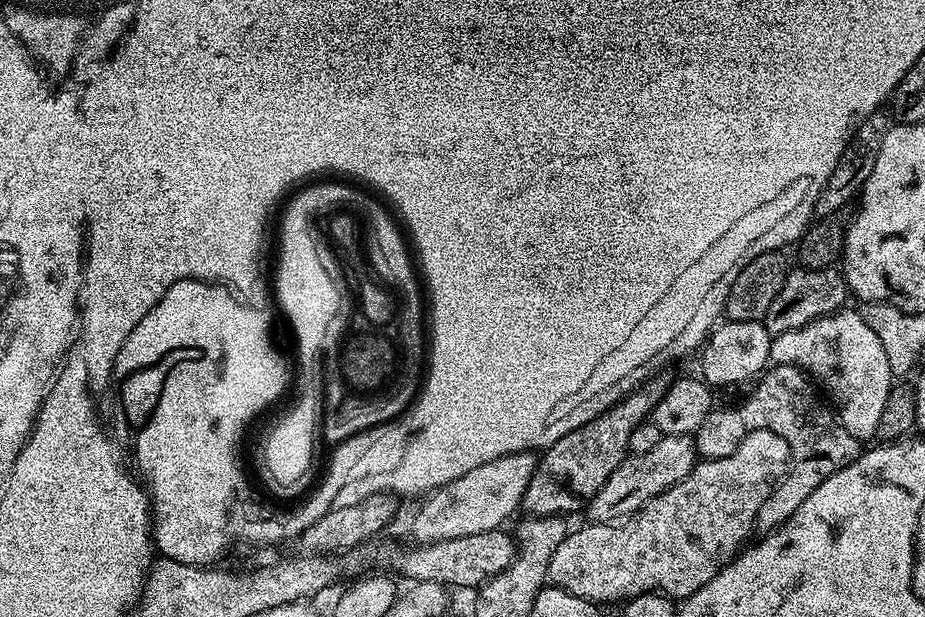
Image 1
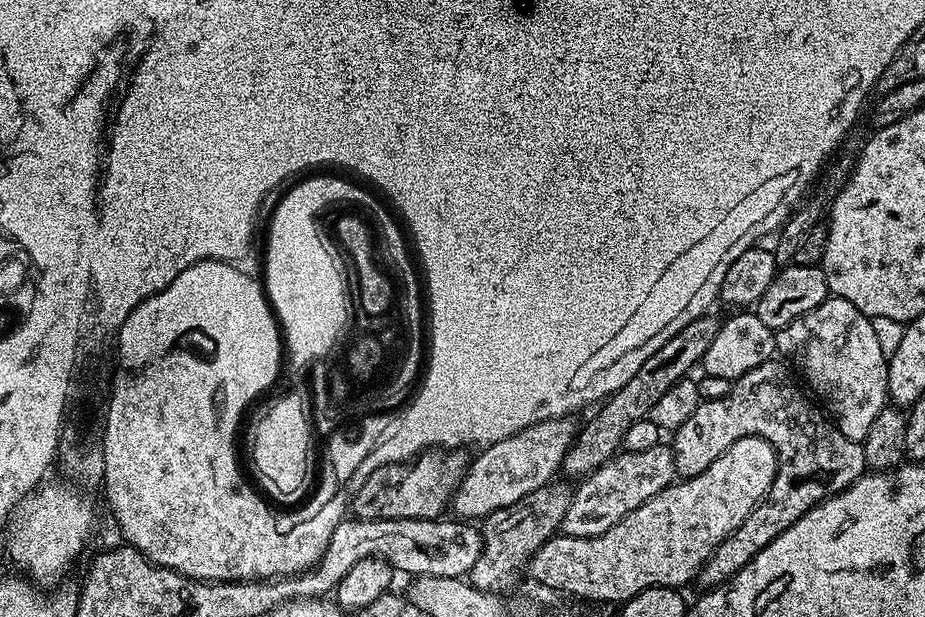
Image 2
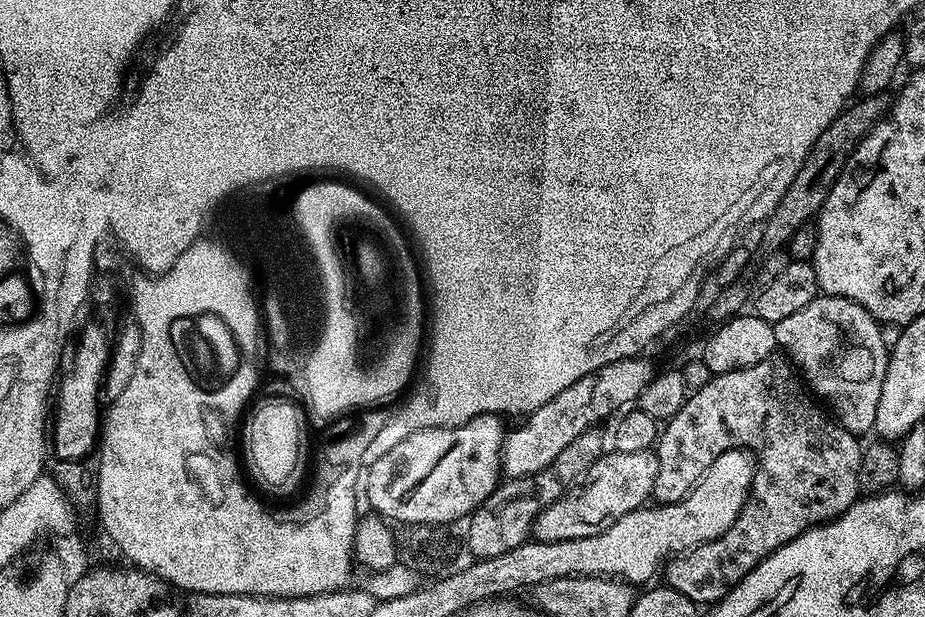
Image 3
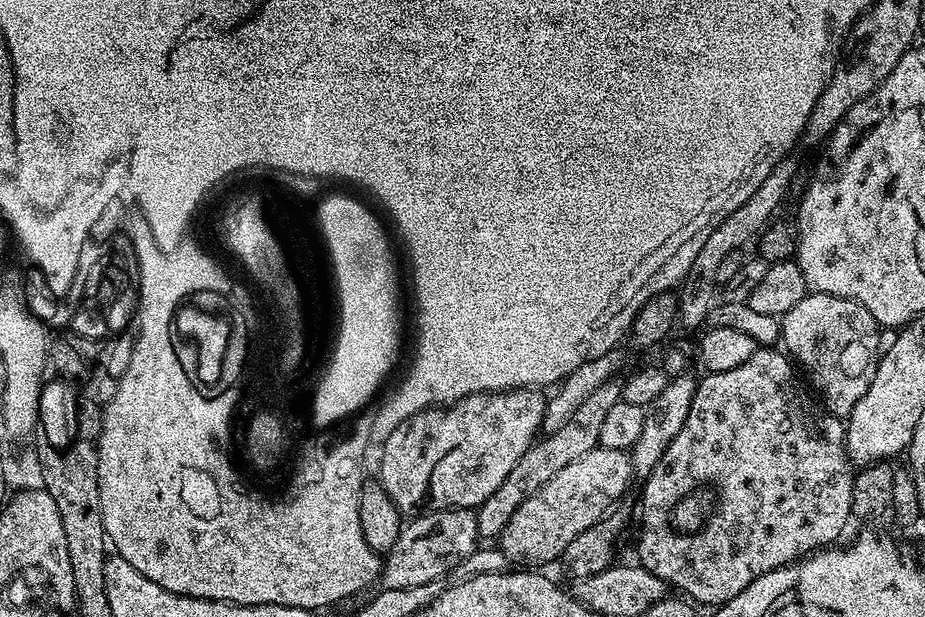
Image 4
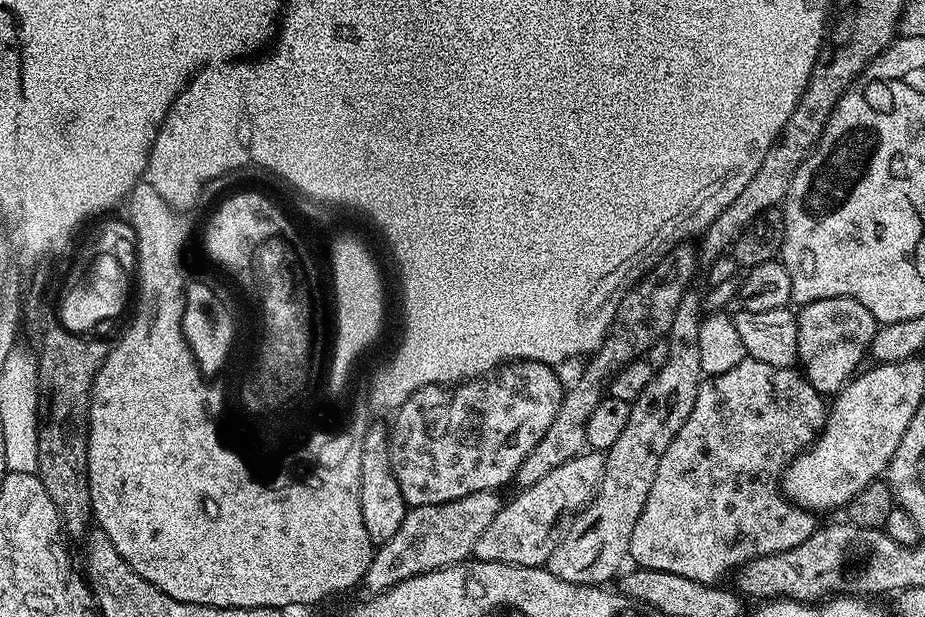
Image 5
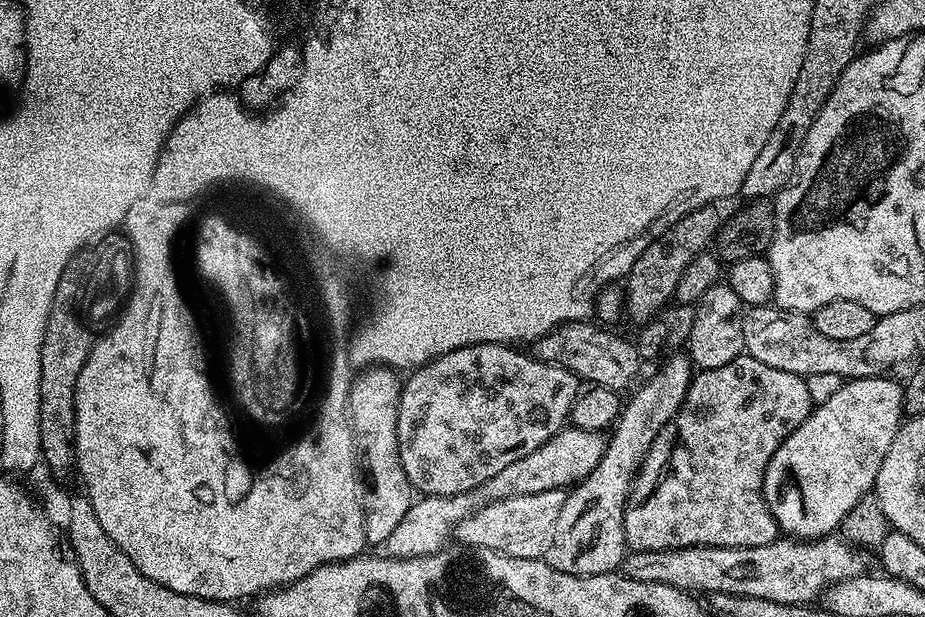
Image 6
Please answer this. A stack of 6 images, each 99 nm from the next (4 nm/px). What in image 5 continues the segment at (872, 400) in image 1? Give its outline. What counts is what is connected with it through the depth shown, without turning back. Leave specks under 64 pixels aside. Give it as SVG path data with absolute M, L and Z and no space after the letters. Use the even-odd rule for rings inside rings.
M819 300L803 305L802 312L804 316L796 316L796 355L799 363L804 363L803 375L815 382L821 393L835 393L861 367L860 356L869 355L876 320L857 300Z

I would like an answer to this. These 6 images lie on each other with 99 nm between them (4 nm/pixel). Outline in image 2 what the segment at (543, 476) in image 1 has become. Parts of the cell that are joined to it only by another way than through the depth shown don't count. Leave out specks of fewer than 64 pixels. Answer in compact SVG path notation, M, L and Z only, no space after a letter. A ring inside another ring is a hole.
M705 314L699 316L694 322L688 323L674 338L668 339L658 351L652 354L635 372L633 378L628 379L618 391L610 394L594 418L585 427L583 425L579 429L576 438L572 441L572 446L562 465L564 474L583 478L617 455L623 447L626 430L634 422L645 419L654 403L666 394L670 386L683 379L689 373L687 371L703 359L721 326L719 318L712 315Z

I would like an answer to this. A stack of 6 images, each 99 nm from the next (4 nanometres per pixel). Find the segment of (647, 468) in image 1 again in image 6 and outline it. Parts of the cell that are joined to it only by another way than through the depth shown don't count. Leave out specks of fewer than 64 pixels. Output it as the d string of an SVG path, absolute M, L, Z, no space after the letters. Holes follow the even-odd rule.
M560 488L491 502L458 522L454 531L455 543L465 548L485 547L486 550L494 550L510 558L541 559L546 546L550 546L550 534L554 534L554 522L558 522L565 495L565 489Z

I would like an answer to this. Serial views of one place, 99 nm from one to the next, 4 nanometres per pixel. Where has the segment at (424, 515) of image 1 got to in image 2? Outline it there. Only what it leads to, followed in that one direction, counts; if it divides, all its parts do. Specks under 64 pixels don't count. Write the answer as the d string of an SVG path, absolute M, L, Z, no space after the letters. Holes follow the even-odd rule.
M567 416L543 420L534 426L526 426L526 430L510 438L502 438L502 442L488 445L479 453L477 460L475 457L471 461L460 489L452 498L451 511L456 511L453 513L461 521L476 522L494 510L509 508L514 502L526 498L526 494L549 483L555 477L552 475L561 471L566 454L577 436L578 424L574 421Z

